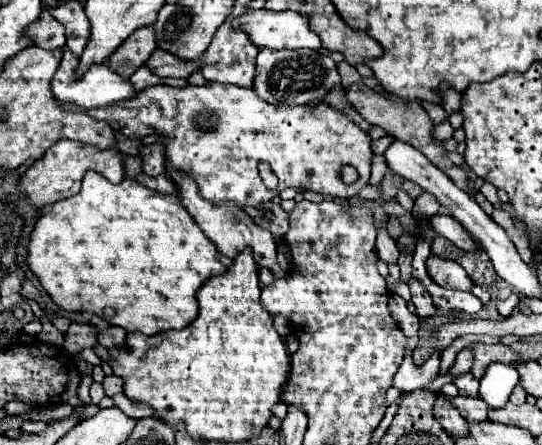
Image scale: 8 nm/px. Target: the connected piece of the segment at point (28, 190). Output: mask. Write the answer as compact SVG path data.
M58 140L40 160L36 160L26 170L26 174L20 182L20 190L24 192L24 196L28 196L32 206L42 208L46 204L54 204L62 198L76 194L86 170L90 170L90 168L100 172L102 176L106 176L112 184L118 184L124 178L124 158L122 158L120 150L116 150L116 148L100 150L90 144L78 144L76 140Z

